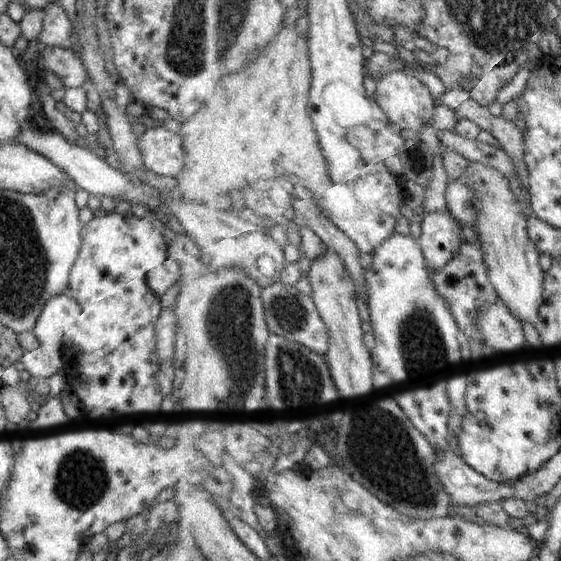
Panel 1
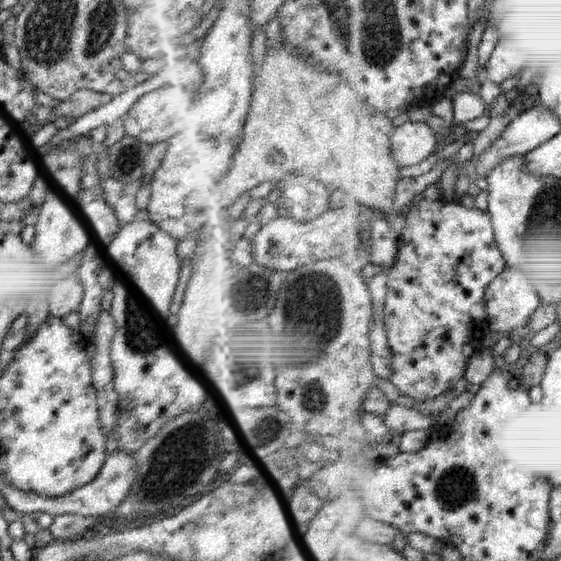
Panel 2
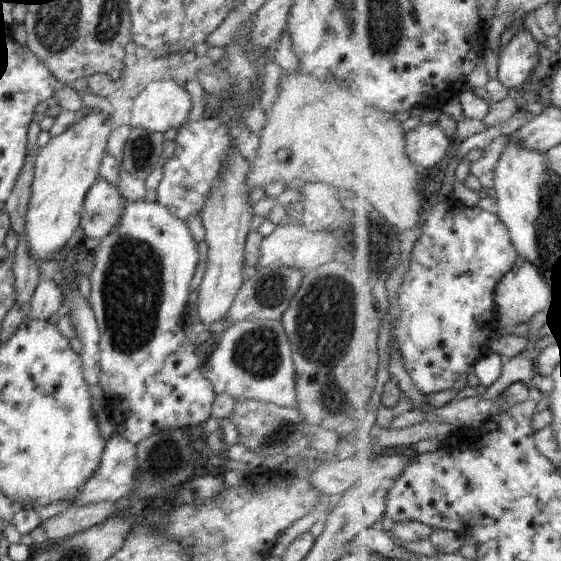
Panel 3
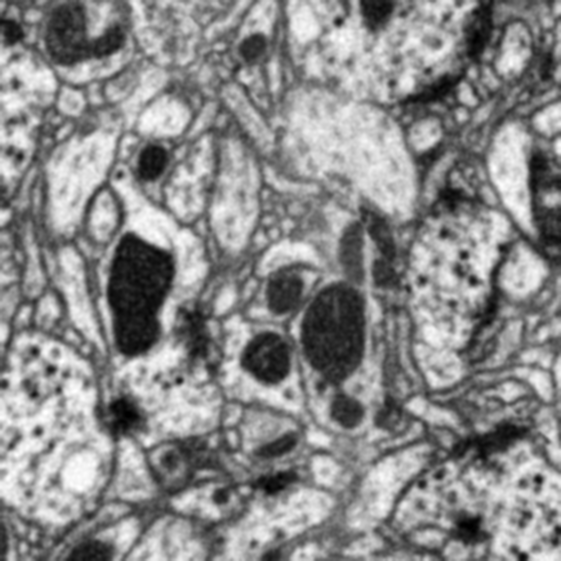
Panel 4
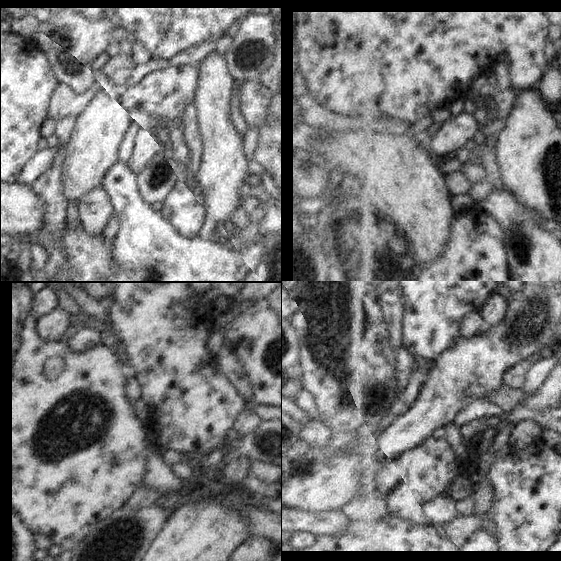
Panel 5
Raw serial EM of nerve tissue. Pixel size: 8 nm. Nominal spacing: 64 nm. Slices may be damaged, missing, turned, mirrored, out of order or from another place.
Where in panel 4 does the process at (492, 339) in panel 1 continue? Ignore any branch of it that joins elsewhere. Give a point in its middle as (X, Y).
(49, 309)

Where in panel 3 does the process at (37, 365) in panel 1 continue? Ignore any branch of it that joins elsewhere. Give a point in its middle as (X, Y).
(525, 292)

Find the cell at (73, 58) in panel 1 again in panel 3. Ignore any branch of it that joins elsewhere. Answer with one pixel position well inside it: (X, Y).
(521, 56)

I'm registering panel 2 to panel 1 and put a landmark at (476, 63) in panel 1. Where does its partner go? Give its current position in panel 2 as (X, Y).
(86, 75)

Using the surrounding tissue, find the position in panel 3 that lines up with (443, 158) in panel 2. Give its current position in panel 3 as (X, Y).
(450, 161)

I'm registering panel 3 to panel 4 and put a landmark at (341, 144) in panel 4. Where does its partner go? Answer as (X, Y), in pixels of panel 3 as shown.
(347, 151)

